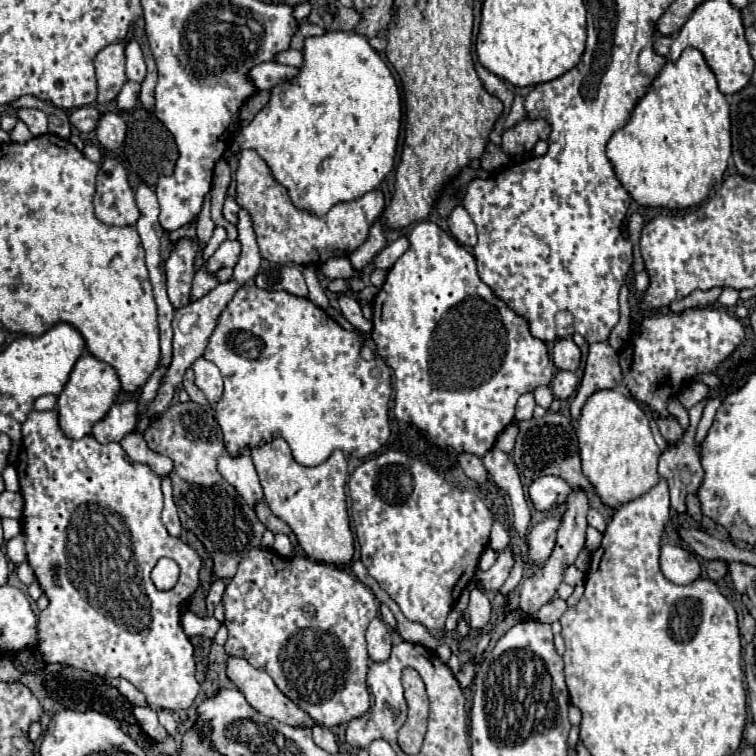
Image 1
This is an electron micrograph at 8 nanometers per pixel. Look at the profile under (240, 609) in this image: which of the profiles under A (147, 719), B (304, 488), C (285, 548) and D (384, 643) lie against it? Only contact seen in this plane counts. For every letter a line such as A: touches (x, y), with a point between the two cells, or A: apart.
A: apart
B: touches (324, 561)
C: touches (281, 555)
D: touches (366, 641)

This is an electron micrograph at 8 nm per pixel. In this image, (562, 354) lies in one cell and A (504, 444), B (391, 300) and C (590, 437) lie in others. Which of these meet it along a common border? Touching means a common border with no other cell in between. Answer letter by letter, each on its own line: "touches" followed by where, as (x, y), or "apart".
A: apart
B: touches (551, 360)
C: apart

